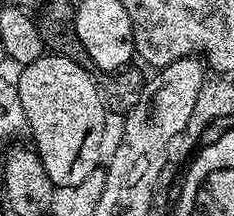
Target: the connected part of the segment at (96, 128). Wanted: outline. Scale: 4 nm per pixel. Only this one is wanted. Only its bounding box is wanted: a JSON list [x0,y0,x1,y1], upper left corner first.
[17,52,109,188]

